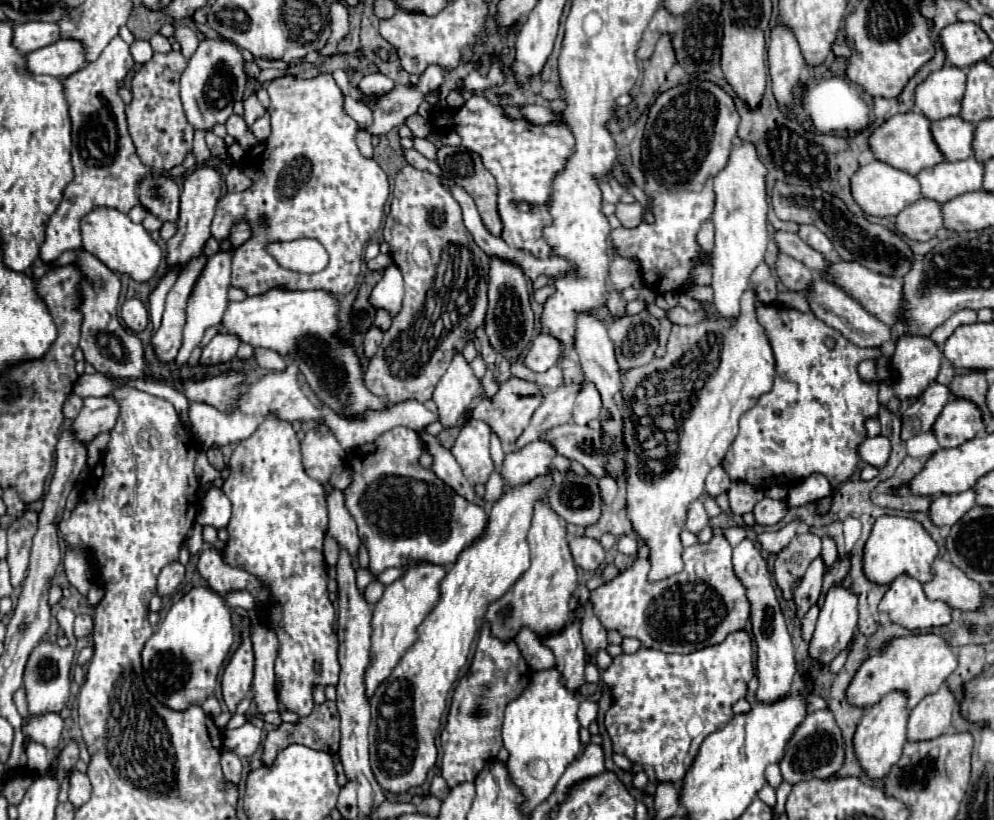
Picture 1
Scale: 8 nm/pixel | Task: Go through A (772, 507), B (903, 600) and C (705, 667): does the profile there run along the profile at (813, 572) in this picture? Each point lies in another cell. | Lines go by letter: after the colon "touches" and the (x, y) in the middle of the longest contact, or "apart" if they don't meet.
A: apart
B: apart
C: apart

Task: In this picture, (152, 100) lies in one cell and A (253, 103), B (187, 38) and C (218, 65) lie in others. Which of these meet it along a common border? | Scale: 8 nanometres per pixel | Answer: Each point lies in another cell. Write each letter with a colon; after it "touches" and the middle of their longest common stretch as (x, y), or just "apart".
A: apart
B: touches (183, 55)
C: touches (180, 98)

